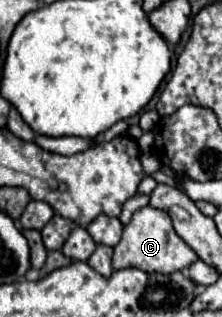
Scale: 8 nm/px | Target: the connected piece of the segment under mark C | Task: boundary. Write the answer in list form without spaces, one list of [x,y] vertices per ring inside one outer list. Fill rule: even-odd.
[[[146,205],[140,211],[136,211],[132,221],[124,227],[122,239],[114,247],[112,267],[114,269],[136,267],[136,269],[142,269],[146,273],[172,275],[174,271],[188,269],[196,259],[198,259],[198,255],[176,235],[172,221],[170,221],[170,215],[166,211],[160,211],[160,209]]]

